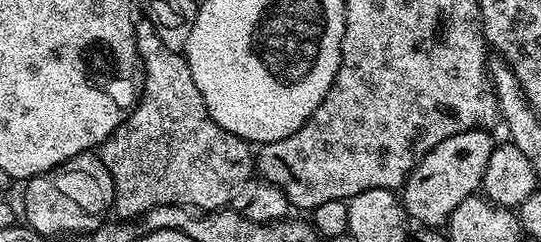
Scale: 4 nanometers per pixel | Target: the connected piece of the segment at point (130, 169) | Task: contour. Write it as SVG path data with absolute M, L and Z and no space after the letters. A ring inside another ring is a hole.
M143 17L136 22L135 44L141 64L141 90L136 105L97 151L105 169L109 169L109 177L113 177L114 214L119 214L116 216L120 220L130 221L161 205L189 207L203 213L226 208L234 200L235 190L252 178L257 163L252 144L222 131L217 121L209 117L209 109L205 109L205 101L197 89L197 81L193 81L186 58L161 41L157 29L153 29L153 21Z

